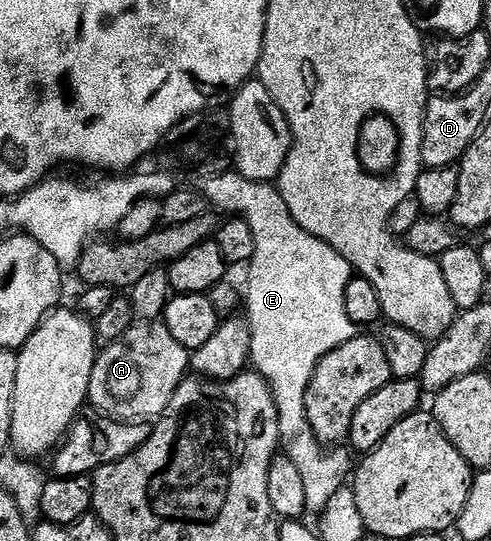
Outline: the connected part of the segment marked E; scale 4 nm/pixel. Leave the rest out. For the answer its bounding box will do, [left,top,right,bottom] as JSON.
[204,170,360,514]

